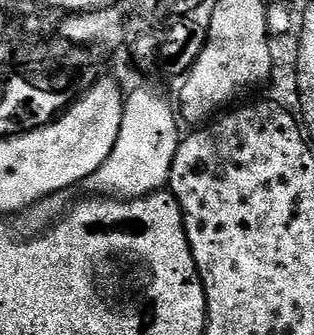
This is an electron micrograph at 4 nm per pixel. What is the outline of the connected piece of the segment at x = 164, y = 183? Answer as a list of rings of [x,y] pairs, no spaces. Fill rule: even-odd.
[[[140,86],[124,100],[122,124],[115,131],[116,143],[104,158],[104,163],[88,178],[93,195],[105,198],[141,198],[163,190],[168,186],[168,177],[174,164],[174,156],[180,147],[181,123],[177,111],[159,94],[148,86]]]

